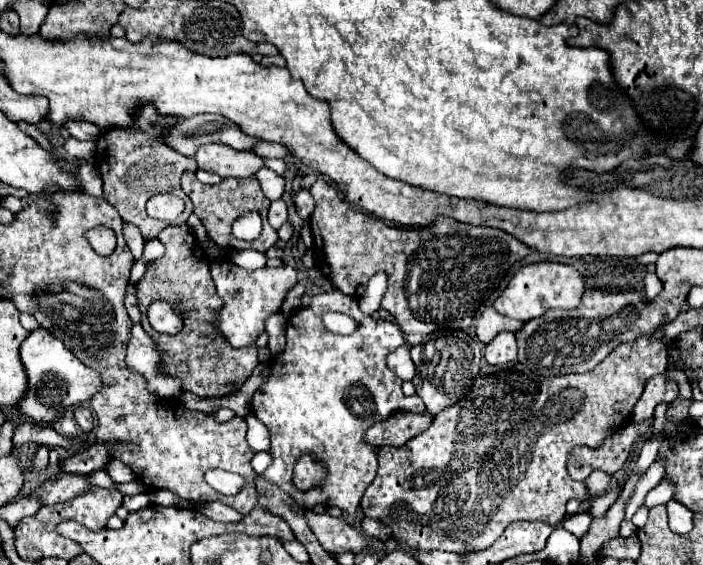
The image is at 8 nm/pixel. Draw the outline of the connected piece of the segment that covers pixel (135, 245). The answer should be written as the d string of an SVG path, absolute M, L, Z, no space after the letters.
M123 223L123 235L125 235L125 241L133 253L135 259L139 259L143 255L143 245L145 245L145 239L141 237L139 229L135 225L129 225L129 223Z

